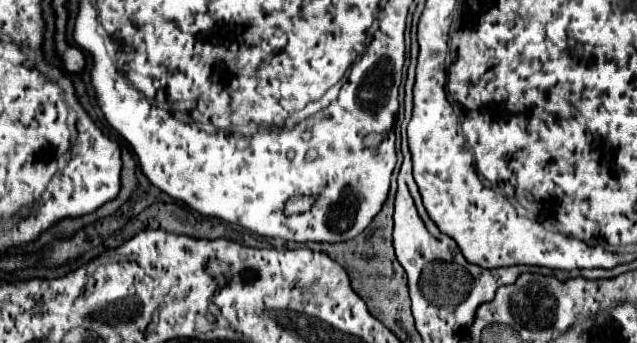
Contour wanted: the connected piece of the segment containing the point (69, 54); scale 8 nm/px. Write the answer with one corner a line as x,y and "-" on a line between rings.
69,48
69,50
63,54
63,64
65,64
65,70
69,70
69,72
85,70
87,60
85,60
83,50
81,50
81,48

